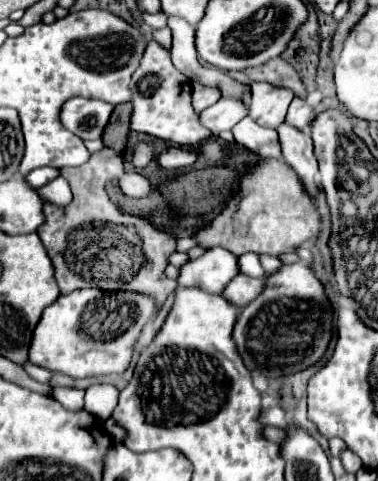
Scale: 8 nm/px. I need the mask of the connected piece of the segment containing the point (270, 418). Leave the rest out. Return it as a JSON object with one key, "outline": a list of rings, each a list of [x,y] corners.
{"outline":[[[278,407],[276,409],[264,409],[260,419],[264,421],[264,425],[272,425],[272,427],[280,427],[280,429],[290,427],[290,421],[288,421],[284,409],[278,409]]]}

